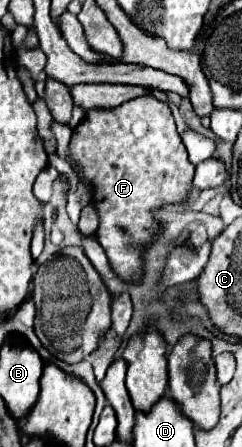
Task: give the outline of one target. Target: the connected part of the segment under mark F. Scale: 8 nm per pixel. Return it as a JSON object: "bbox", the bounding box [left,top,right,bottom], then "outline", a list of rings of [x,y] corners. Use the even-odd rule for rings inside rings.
{"bbox":[69,94,195,280],"outline":[[[147,94],[117,110],[91,110],[73,130],[69,150],[81,166],[75,168],[77,176],[85,176],[93,186],[93,204],[101,218],[97,238],[115,274],[121,280],[139,278],[143,244],[159,230],[153,212],[169,202],[185,202],[195,170],[175,130],[169,104]]]}

